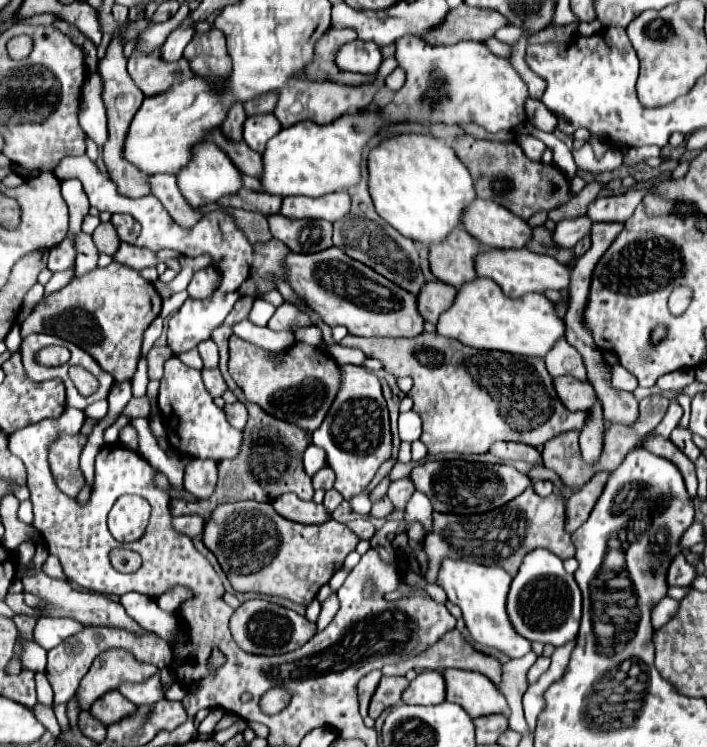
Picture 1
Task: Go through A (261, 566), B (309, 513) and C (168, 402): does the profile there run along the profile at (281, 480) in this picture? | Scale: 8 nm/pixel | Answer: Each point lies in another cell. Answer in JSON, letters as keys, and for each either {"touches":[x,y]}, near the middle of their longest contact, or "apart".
{"A":{"touches":[237,501]},"B":{"touches":[295,494]},"C":{"touches":[239,449]}}

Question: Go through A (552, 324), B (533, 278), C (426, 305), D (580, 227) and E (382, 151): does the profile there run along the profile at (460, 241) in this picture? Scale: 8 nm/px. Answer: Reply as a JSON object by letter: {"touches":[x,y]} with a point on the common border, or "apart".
{"A":{"touches":[467,282]},"B":{"touches":[475,260]},"C":{"touches":[447,283]},"D":"apart","E":{"touches":[446,236]}}

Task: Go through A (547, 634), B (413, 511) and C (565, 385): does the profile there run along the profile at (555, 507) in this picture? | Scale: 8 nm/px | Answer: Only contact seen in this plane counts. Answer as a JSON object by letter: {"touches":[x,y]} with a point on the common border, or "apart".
{"A":{"touches":[535,549]},"B":{"touches":[432,525]},"C":"apart"}

